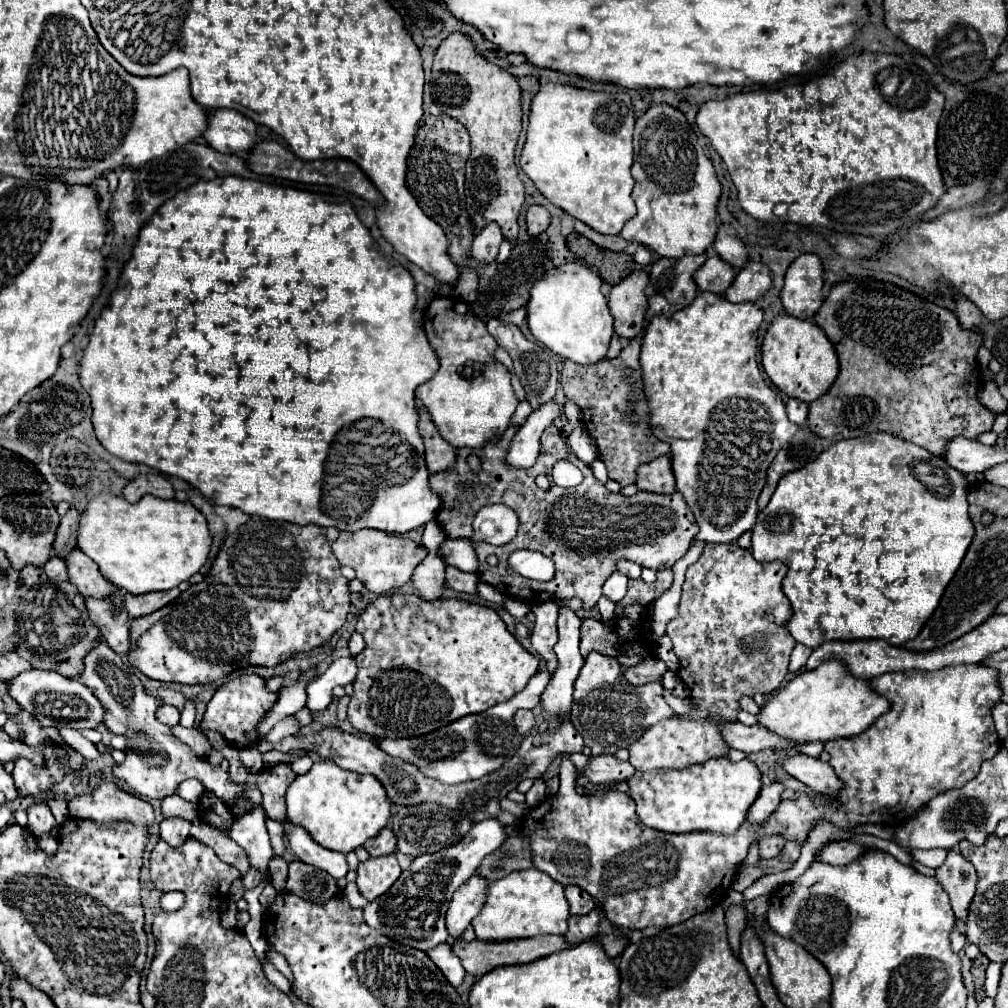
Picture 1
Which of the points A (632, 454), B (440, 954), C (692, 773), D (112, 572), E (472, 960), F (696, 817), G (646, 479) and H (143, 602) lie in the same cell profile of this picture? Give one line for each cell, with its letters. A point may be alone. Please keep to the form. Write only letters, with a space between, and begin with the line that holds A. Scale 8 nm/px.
A
B
C F
D
E
G
H

